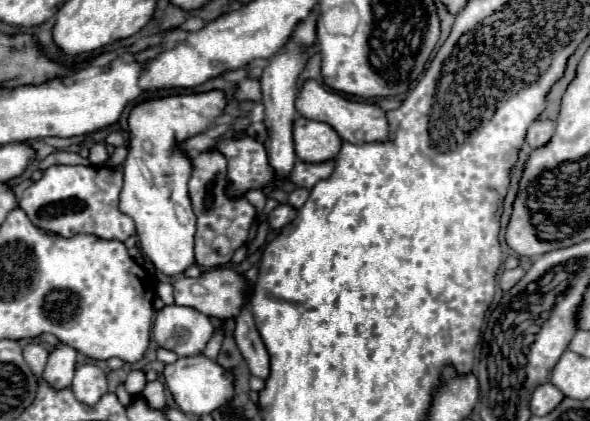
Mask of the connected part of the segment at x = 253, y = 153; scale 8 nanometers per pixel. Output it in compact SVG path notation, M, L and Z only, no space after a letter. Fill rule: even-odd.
M230 132L216 142L216 148L228 158L232 196L242 196L250 188L262 188L272 182L272 168L268 164L266 150L254 138L244 136L236 140L234 132Z

